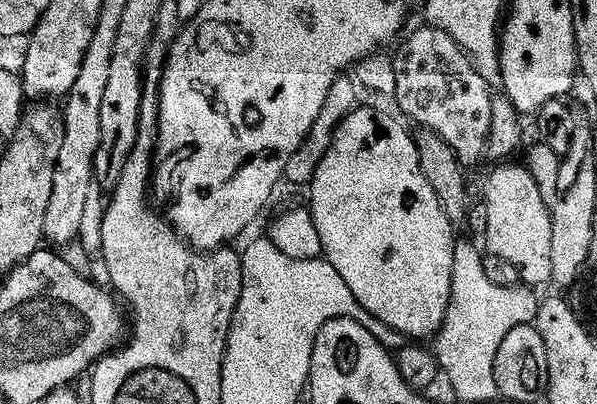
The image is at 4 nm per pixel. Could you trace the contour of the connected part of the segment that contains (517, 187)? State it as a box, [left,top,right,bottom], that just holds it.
[483,164,553,286]

